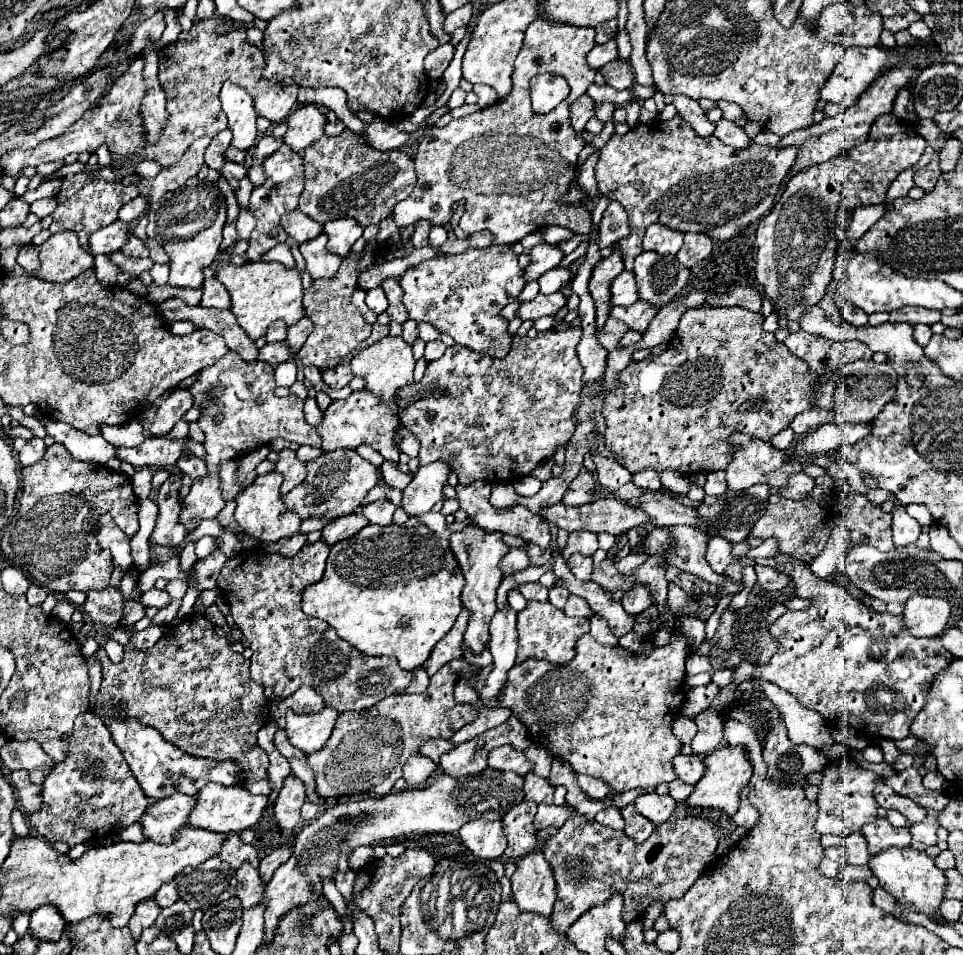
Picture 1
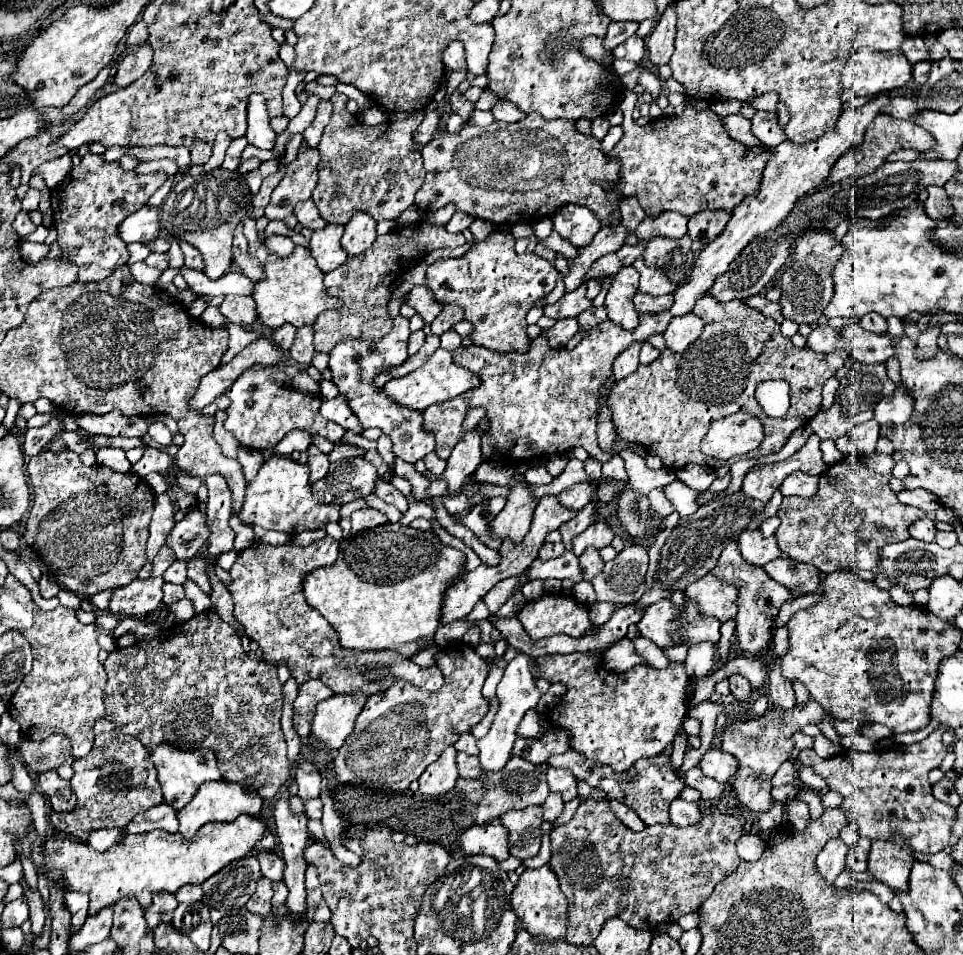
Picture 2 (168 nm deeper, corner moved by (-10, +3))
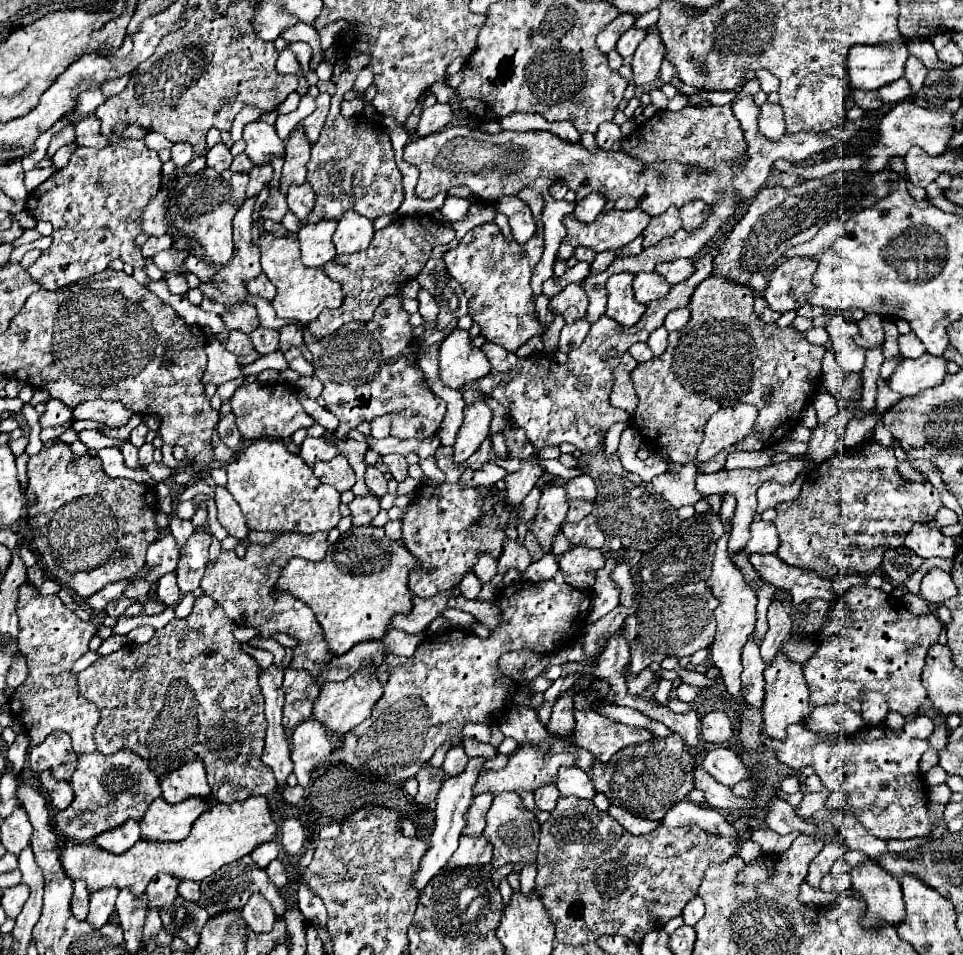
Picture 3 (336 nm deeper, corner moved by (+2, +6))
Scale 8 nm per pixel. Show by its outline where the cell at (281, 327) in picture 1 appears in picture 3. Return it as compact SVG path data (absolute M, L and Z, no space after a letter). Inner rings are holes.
M259 327L251 333L251 341L253 341L253 347L259 355L269 355L273 351L277 351L277 345L279 345L279 331L277 329L265 329L265 327Z

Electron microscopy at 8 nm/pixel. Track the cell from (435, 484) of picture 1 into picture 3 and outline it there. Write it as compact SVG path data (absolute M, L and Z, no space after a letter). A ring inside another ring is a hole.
M475 399L471 405L463 409L463 415L465 415L465 421L453 445L457 463L463 463L465 459L469 459L479 449L479 445L489 437L489 425L493 419L493 411L483 399Z

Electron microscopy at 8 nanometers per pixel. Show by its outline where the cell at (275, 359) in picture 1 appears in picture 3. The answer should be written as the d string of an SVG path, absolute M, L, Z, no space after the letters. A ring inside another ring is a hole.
M209 337L207 345L205 345L205 353L209 357L207 363L207 371L203 375L203 383L215 383L215 385L223 385L225 381L231 381L235 377L241 375L241 365L237 363L237 357L233 353L229 353L217 339Z

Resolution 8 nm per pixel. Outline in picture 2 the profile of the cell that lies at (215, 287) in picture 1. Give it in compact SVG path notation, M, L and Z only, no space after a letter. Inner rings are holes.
M225 296L219 310L235 324L249 326L255 322L255 300L251 296Z

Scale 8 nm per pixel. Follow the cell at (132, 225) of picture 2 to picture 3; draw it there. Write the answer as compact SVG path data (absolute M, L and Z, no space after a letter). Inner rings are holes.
M161 189L155 199L151 199L147 211L143 211L143 231L147 235L161 237L169 231L169 225L165 221L165 201L167 201L167 189Z

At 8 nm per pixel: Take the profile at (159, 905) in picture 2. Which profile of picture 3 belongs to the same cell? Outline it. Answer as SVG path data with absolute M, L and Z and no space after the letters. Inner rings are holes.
M159 873L149 885L147 885L147 897L149 897L149 909L157 907L171 907L171 903L177 899L177 887L179 887L181 879L177 879L175 875L167 875L167 873Z

